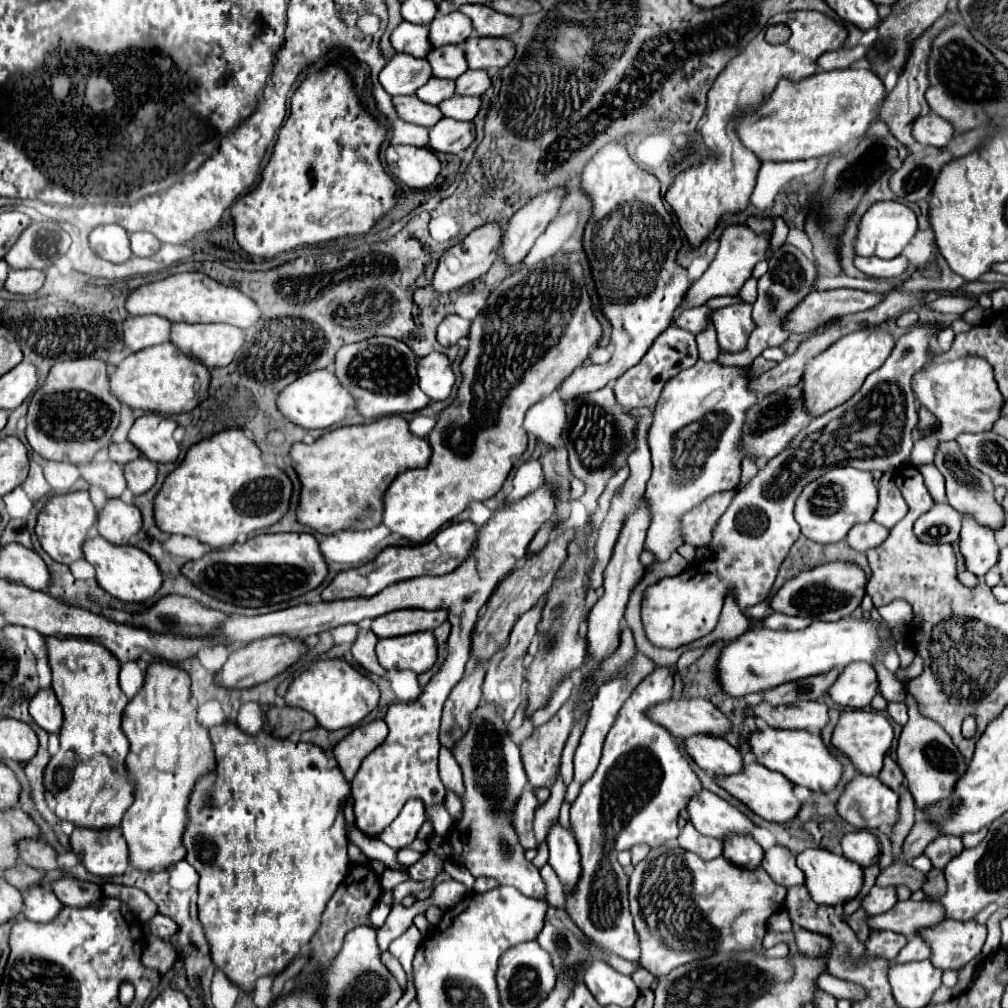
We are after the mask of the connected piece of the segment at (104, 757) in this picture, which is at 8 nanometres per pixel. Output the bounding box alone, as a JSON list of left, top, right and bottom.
[45,638,133,830]

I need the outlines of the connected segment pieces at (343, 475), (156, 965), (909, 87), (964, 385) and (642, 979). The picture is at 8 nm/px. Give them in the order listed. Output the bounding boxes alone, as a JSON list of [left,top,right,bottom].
[[289,416,433,534],[141,936,177,974],[883,16,953,146],[913,342,1003,440],[632,968,655,990]]

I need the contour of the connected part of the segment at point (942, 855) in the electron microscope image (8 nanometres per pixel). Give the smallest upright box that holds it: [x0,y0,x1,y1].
[924,836,963,870]

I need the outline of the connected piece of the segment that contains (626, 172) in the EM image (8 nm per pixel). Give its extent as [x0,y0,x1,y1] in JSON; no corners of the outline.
[561,140,691,400]

